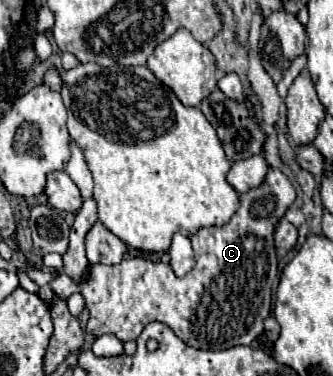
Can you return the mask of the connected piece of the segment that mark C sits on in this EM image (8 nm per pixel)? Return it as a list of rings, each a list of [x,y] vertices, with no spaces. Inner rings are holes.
[[[272,167],[260,187],[240,195],[240,209],[224,227],[204,227],[190,237],[196,265],[186,277],[176,277],[170,265],[130,257],[116,265],[92,265],[80,285],[60,273],[50,287],[60,299],[72,293],[84,295],[90,311],[86,329],[94,337],[110,333],[122,343],[136,341],[148,323],[160,321],[196,349],[250,345],[264,331],[264,317],[272,309],[270,275],[278,275],[274,229],[294,199],[296,189],[290,179]]]

